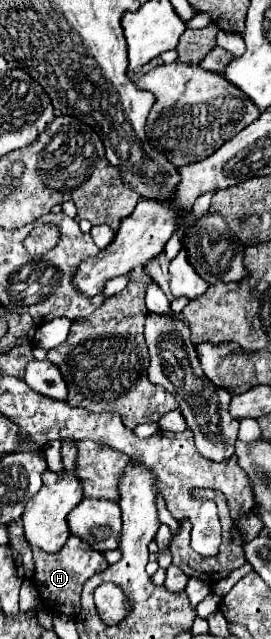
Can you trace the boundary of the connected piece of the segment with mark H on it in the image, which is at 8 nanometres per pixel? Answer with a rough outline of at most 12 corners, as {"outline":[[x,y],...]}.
{"outline":[[77,536],[55,554],[35,548],[33,584],[45,608],[79,612],[83,584],[107,568]]}

